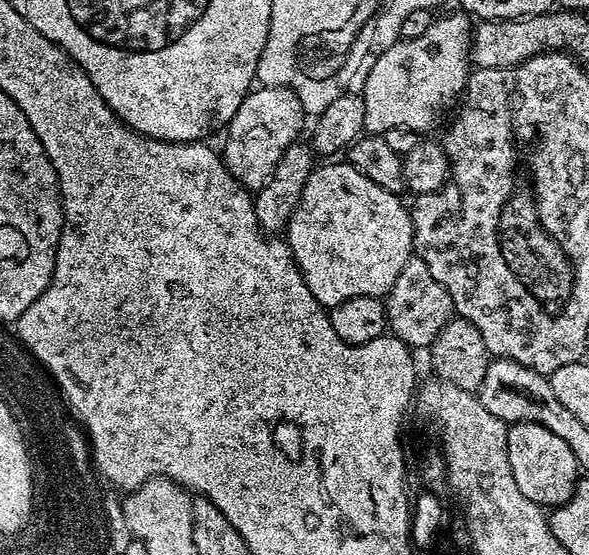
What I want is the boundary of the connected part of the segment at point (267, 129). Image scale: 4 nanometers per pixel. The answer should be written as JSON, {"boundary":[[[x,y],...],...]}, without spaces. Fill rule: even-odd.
{"boundary":[[[269,85],[253,88],[246,99],[242,99],[242,107],[238,107],[234,119],[226,127],[228,138],[224,141],[222,156],[230,175],[234,175],[234,179],[238,179],[238,183],[242,183],[249,191],[266,187],[286,147],[297,144],[299,137],[296,136],[304,120],[304,108],[293,89]]]}

